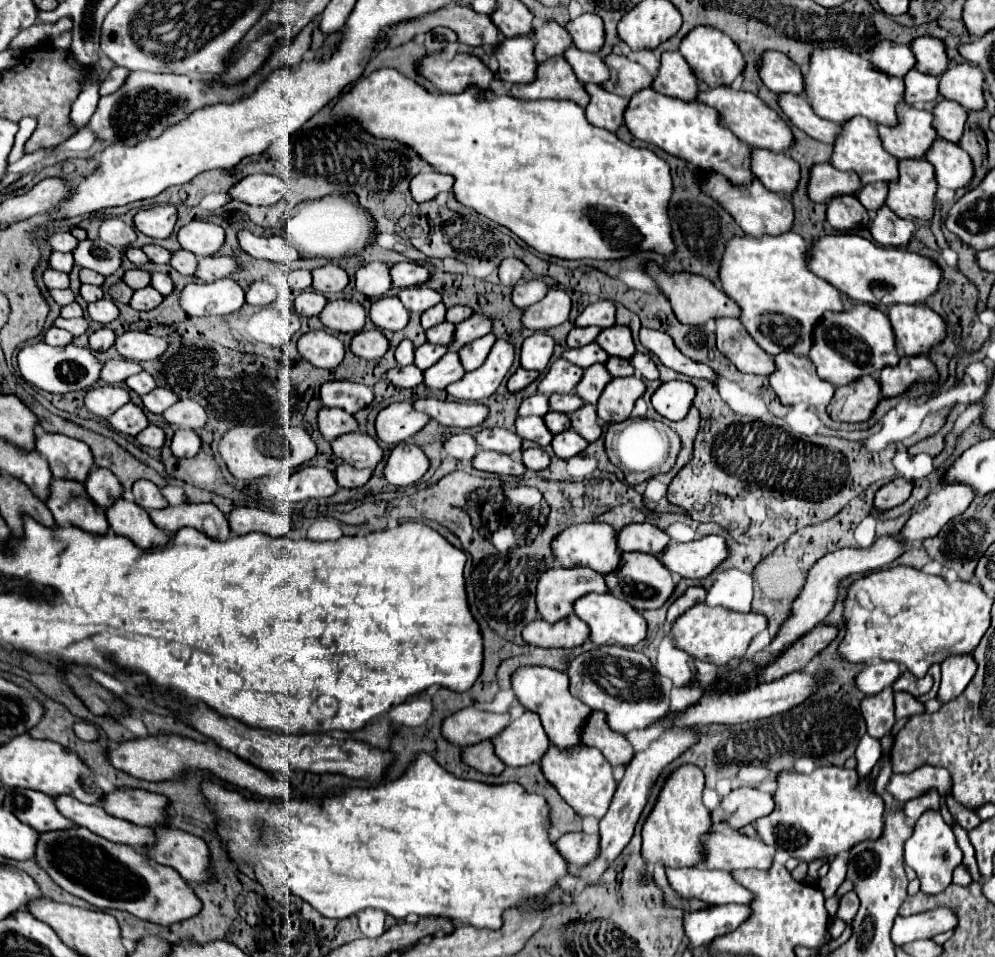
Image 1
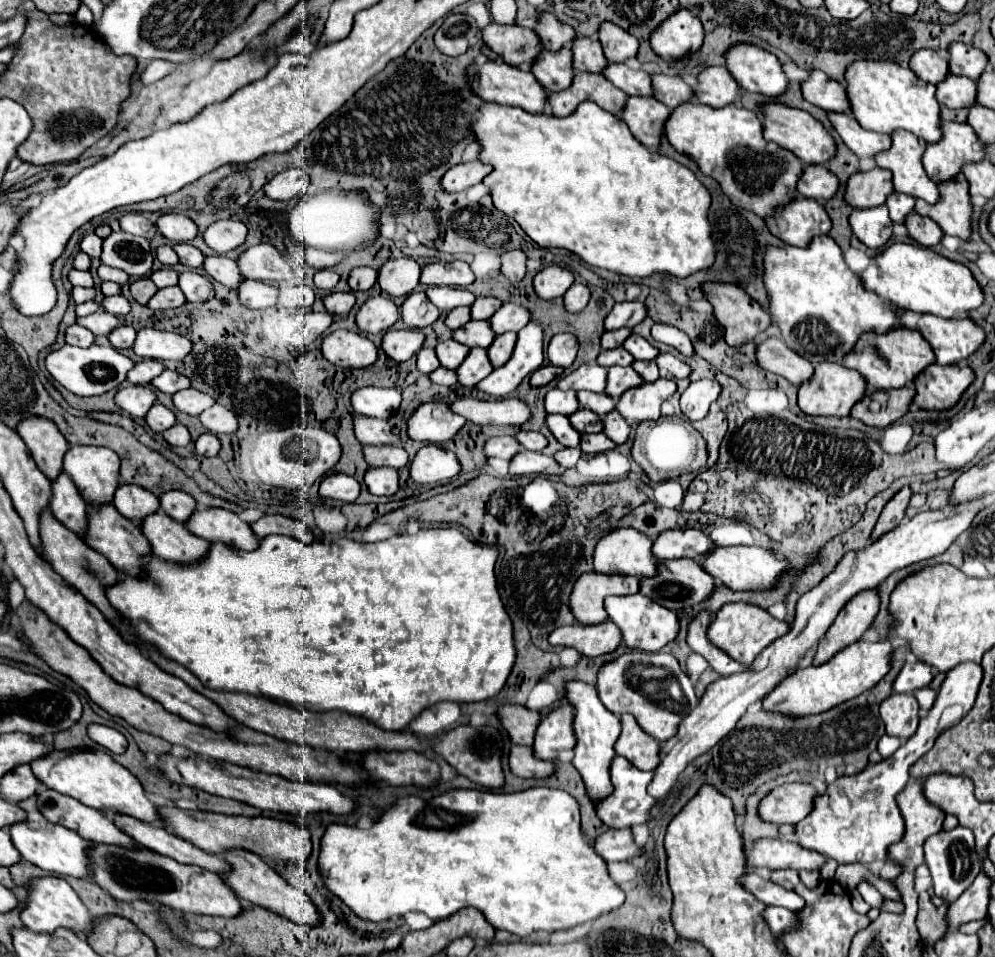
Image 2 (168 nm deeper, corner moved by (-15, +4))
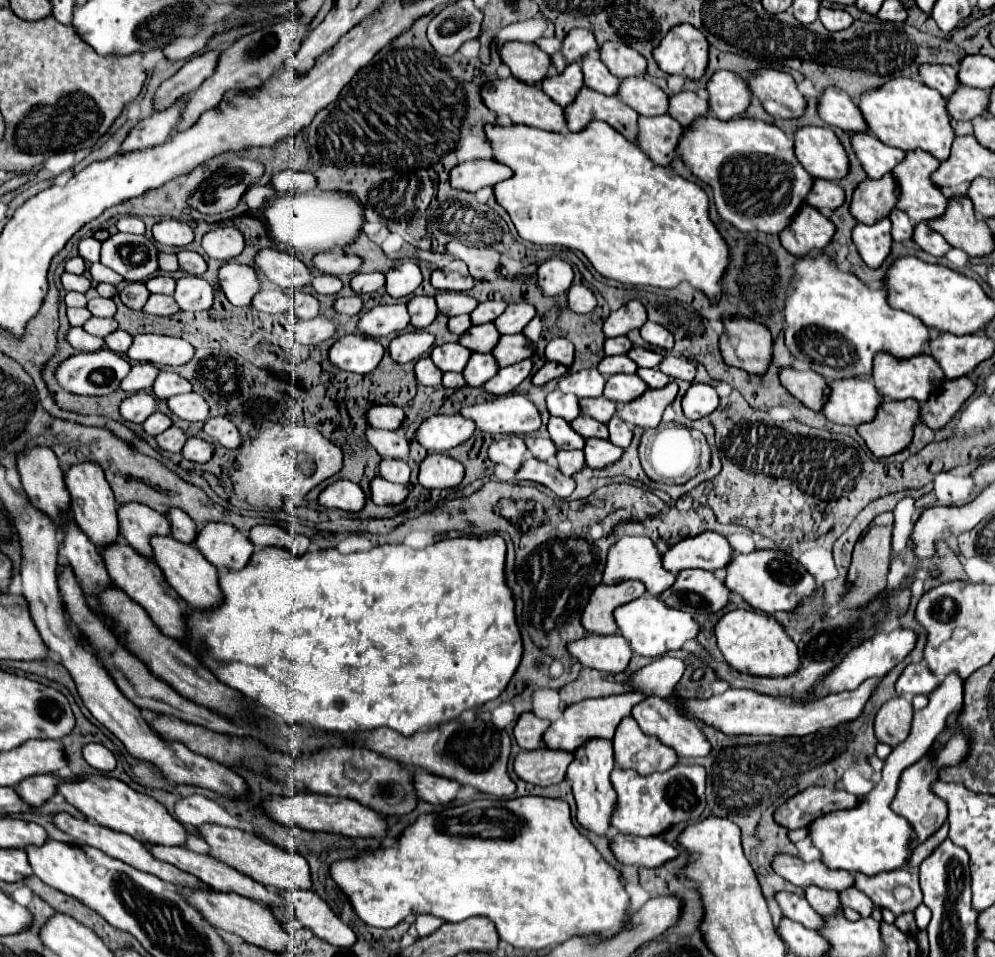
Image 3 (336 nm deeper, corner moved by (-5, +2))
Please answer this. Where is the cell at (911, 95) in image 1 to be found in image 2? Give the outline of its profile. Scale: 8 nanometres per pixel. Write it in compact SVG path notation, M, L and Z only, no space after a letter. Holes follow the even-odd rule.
M949 74L941 84L937 84L937 100L947 108L971 108L975 104L977 82L965 76Z

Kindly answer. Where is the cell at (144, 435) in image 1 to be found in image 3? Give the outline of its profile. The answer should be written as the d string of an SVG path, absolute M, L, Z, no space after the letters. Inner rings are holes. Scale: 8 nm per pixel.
M171 426L171 428L167 428L165 432L161 432L157 436L159 448L163 448L167 452L181 452L181 448L183 448L185 442L187 442L187 436L177 426Z

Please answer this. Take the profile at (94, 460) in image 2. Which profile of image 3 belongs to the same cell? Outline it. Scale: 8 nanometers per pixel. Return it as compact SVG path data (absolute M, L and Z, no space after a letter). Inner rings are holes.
M81 462L71 466L65 472L65 484L71 494L71 510L73 518L81 526L81 530L89 536L89 540L101 548L107 542L117 540L117 502L113 496L113 490L105 478L105 470L97 462Z

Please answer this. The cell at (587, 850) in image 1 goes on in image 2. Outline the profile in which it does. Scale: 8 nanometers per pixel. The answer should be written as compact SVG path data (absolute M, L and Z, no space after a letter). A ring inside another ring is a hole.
M631 828L623 830L607 830L595 840L595 850L605 862L623 862L633 860L635 856L643 854L643 848L639 848L633 840Z

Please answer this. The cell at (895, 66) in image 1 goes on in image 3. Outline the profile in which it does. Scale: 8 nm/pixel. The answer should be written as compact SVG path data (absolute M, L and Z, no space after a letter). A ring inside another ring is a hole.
M921 64L919 80L929 88L935 88L941 96L949 98L957 88L957 68L947 64Z

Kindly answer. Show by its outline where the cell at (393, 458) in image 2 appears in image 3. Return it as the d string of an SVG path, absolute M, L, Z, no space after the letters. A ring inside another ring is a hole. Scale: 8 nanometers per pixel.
M383 458L379 462L379 476L389 480L389 482L397 482L397 484L407 484L409 482L409 466L405 460L397 460L397 458Z

